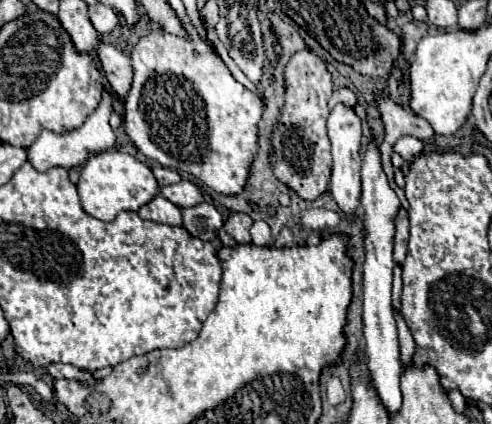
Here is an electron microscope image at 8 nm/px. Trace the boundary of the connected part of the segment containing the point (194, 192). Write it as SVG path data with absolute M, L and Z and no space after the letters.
M182 180L178 184L170 184L170 186L162 186L160 188L162 196L168 198L172 204L184 208L184 206L196 206L200 202L204 202L204 196L200 192L200 188L196 184L192 184L190 180Z

